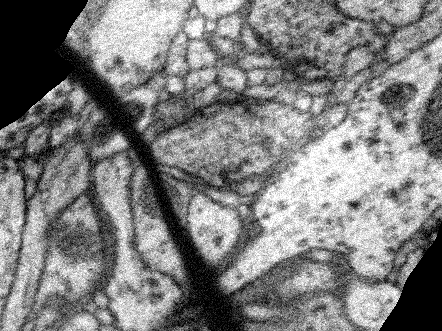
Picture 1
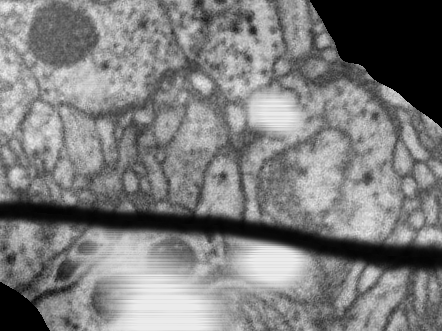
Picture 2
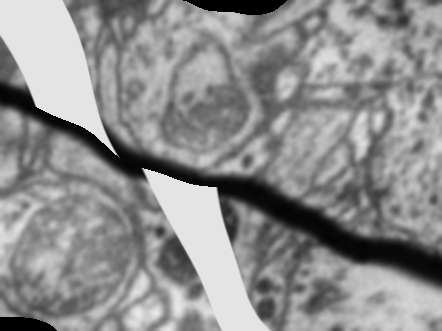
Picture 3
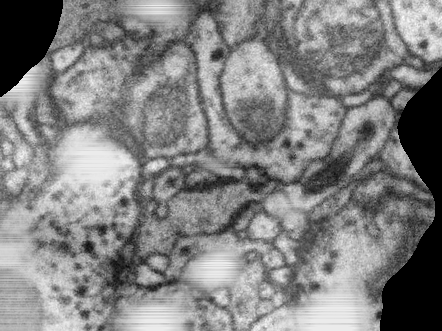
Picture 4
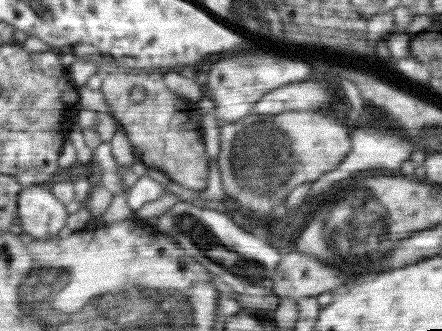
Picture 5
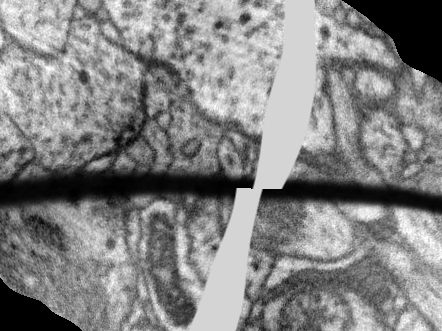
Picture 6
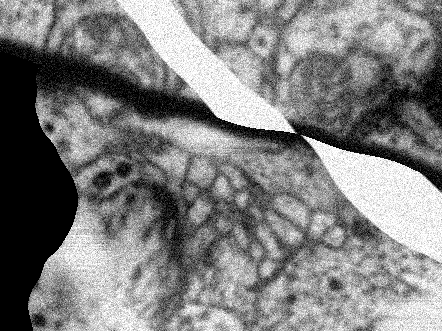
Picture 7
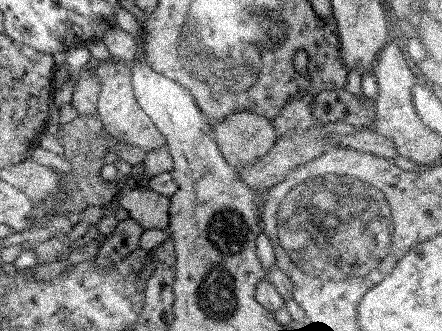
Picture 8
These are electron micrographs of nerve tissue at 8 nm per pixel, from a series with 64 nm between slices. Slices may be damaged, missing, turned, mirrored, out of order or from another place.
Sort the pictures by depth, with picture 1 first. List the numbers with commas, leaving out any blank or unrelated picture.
1, 5, 6, 4, 7, 3, 2, 8

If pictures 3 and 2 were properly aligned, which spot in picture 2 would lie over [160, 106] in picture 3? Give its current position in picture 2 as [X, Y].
[324, 227]

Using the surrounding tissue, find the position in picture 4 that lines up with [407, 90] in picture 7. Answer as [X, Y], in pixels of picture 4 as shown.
[77, 129]

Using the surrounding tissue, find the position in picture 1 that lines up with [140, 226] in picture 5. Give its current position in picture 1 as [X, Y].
[148, 78]

